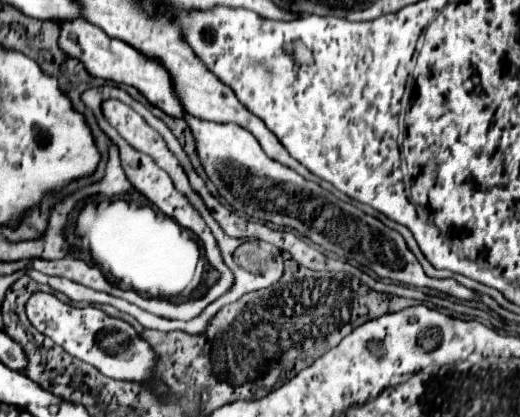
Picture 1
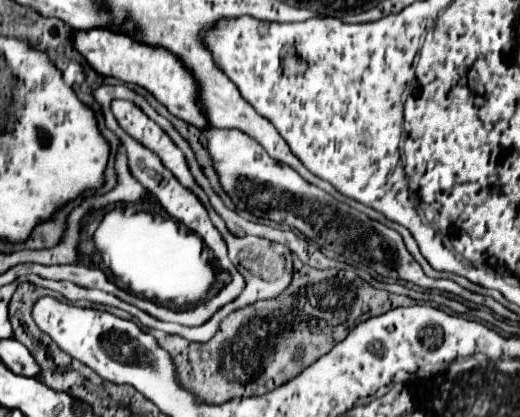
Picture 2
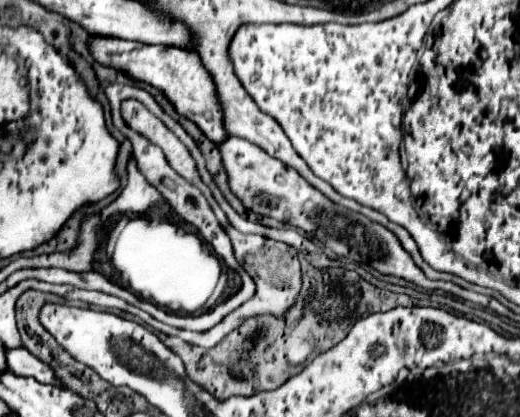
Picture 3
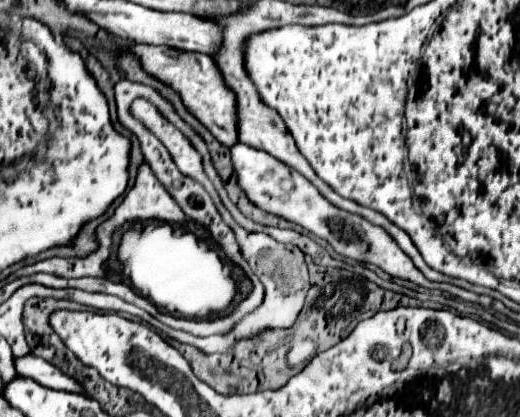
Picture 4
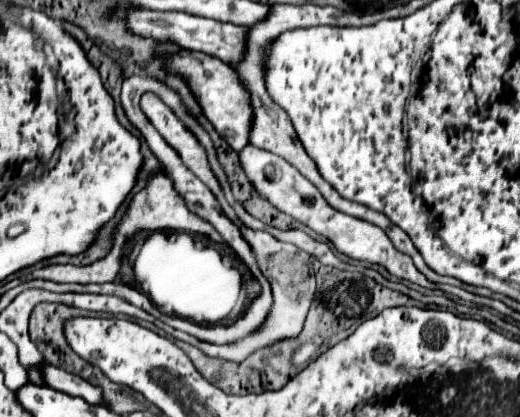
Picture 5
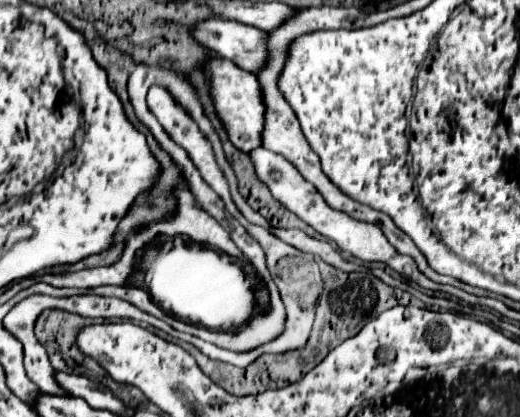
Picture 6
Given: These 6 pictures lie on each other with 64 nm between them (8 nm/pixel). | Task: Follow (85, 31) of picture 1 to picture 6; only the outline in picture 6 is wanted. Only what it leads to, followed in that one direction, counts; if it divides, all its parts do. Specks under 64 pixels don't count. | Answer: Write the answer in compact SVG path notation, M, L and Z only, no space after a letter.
M222 58L210 60L206 64L206 70L212 78L212 96L214 96L218 116L222 118L232 144L236 148L240 148L242 152L252 152L252 148L260 148L266 108L264 108L264 98L260 98L258 76L252 72L246 72L246 70L238 68L236 64L222 60Z

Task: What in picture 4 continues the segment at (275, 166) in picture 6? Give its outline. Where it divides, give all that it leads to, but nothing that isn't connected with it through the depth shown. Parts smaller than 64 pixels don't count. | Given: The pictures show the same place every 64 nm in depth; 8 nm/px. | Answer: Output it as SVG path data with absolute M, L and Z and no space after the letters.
M236 144L236 146L230 148L230 152L232 152L232 164L234 164L234 170L238 174L240 188L248 194L250 202L254 202L262 210L272 212L276 216L282 216L282 218L286 218L294 224L300 224L310 234L326 240L338 254L342 254L346 258L354 258L358 262L374 264L374 266L382 268L384 272L388 272L390 276L410 280L410 282L414 282L422 288L440 288L440 290L446 290L446 292L450 292L452 296L456 296L460 300L466 300L466 290L462 290L458 286L452 286L452 284L438 284L438 282L426 280L422 276L422 272L412 264L410 256L406 256L398 248L398 244L386 234L384 228L370 224L362 216L356 216L356 214L350 214L346 210L340 210L340 208L332 206L316 190L316 186L310 184L310 180L306 180L294 168L286 168L284 162L276 160L268 152L246 146L246 144Z

